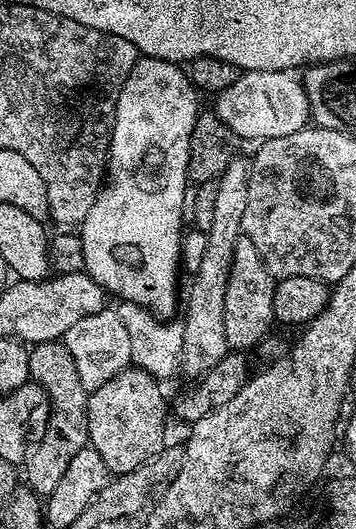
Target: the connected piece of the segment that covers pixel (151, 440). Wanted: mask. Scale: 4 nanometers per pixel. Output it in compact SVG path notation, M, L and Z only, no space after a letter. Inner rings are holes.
M130 366L88 395L88 443L114 475L135 471L141 464L156 458L166 446L165 418L167 414L169 416L169 404L166 404L160 386L157 378L145 370Z

